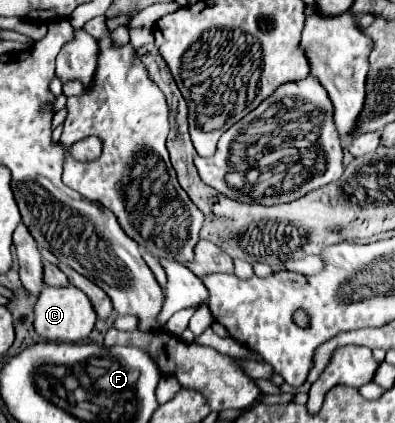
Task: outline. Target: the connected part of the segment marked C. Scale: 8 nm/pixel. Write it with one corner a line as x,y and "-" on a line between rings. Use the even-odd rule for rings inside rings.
44,287
34,303
34,329
44,341
64,341
78,343
90,335
94,329
96,313
90,299
76,287

